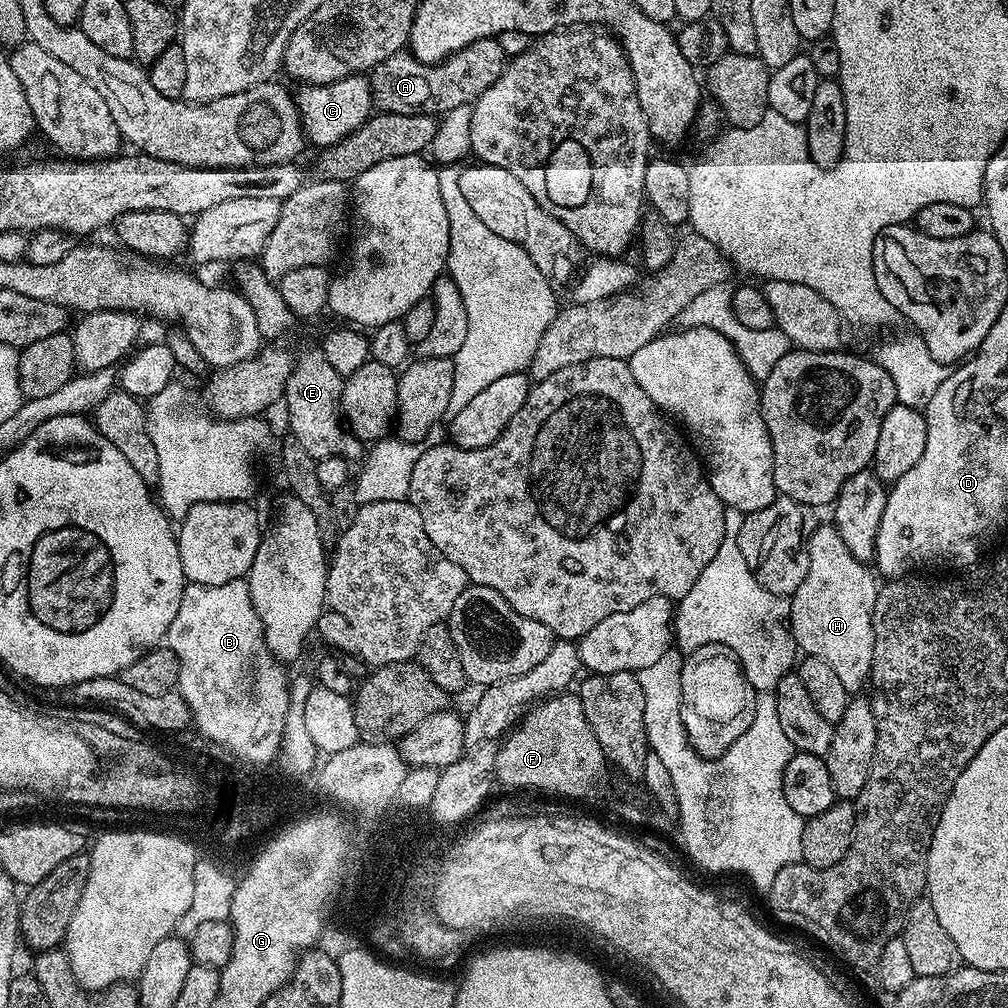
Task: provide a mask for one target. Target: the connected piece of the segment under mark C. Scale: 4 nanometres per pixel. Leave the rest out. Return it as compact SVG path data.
M364 74L347 76L333 84L305 84L295 93L294 103L302 121L304 135L316 146L336 144L367 122L373 115L372 85Z

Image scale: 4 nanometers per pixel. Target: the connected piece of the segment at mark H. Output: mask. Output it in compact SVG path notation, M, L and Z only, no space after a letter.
M821 523L816 527L808 543L806 578L802 578L802 586L790 597L788 626L797 649L828 663L834 674L842 678L842 686L846 686L849 694L859 693L856 691L872 674L876 580L877 573L865 561L850 554L835 523Z

